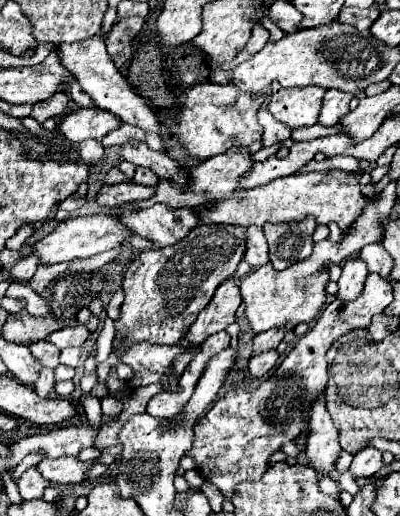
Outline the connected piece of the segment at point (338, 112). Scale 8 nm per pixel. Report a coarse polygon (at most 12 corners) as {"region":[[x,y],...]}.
{"region":[[327,90],[317,122],[337,124],[353,94]]}

